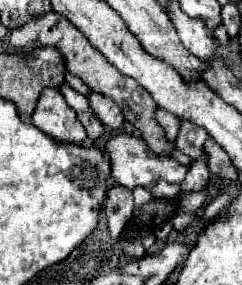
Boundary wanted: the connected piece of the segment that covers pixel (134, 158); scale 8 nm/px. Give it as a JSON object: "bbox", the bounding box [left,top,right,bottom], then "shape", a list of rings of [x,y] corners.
{"bbox":[105,132,189,190],"shape":[[[119,132],[111,140],[107,140],[105,150],[107,150],[107,158],[111,160],[111,170],[113,170],[111,176],[115,178],[117,184],[121,184],[129,190],[133,190],[137,186],[147,188],[147,186],[157,184],[159,180],[165,180],[169,184],[181,184],[183,176],[187,176],[187,172],[189,172],[189,168],[179,164],[175,158],[159,156],[159,154],[151,152],[141,136],[131,136],[127,132]]]}

